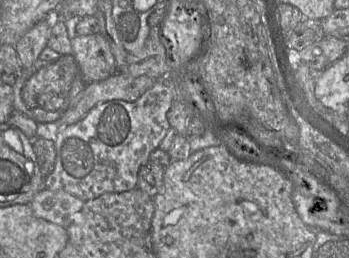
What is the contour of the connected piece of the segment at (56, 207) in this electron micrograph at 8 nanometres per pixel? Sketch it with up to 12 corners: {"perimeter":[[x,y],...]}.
{"perimeter":[[41,189],[33,214],[64,227],[84,201],[66,191]]}

